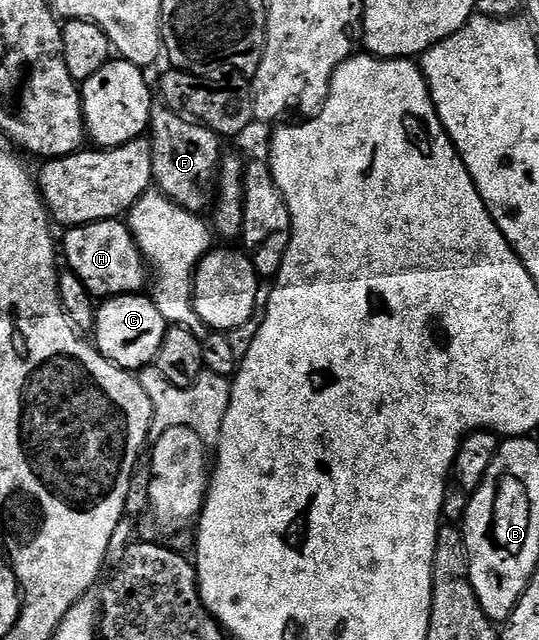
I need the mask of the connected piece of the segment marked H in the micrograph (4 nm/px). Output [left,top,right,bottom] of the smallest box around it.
[62,219,150,297]

